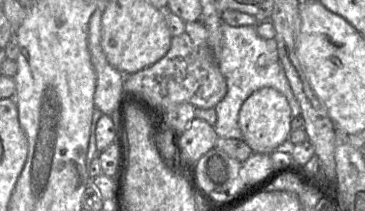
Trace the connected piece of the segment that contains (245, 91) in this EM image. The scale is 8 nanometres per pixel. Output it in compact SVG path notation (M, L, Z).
M222 22L221 30L223 42L218 64L227 83L227 92L215 106L217 120L214 129L217 136L242 140L243 135L238 123L240 108L254 91L263 87L272 87L282 93L289 103L292 117L300 115L301 107L280 63L275 38L260 37L254 25L231 26Z

